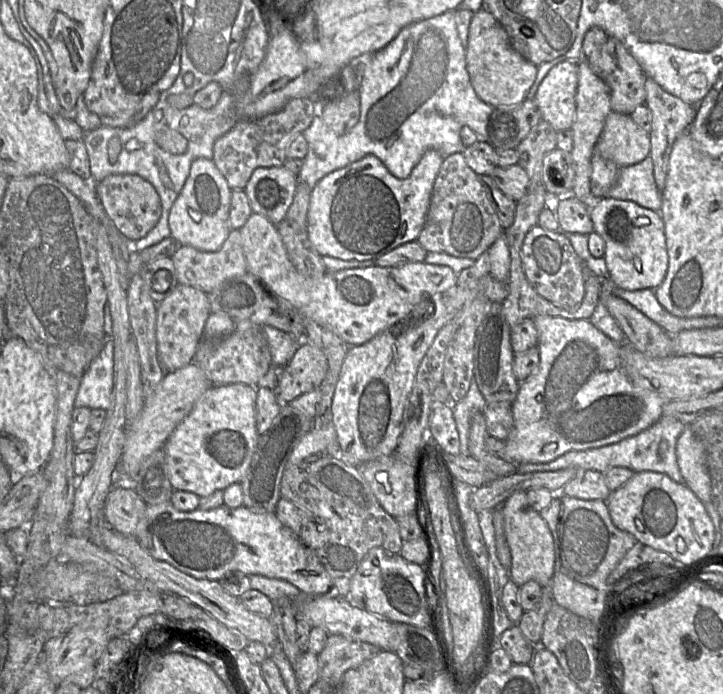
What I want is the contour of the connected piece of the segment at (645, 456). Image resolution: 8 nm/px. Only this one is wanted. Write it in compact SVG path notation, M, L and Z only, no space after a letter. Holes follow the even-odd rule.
M661 417L660 420L646 430L626 437L618 442L586 450L572 450L546 463L519 463L516 469L518 473L558 471L566 468L596 470L605 473L613 467L625 467L631 469L634 473L642 471L663 473L676 483L684 484L684 479L677 463L676 444L686 426L686 424L683 424L674 417ZM662 441L668 444L667 451L664 455L659 454L659 445Z

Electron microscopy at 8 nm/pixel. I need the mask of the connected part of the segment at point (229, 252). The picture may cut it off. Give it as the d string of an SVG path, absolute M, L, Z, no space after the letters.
M231 229L222 247L215 252L205 252L188 245L179 245L171 257L179 284L192 286L208 294L225 281L247 273L247 263L240 231Z

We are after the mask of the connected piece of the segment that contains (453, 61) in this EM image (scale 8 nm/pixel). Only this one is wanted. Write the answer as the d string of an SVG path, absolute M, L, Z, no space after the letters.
M454 11L406 26L386 47L365 59L358 59L341 72L347 71L358 78L355 89L360 96L360 117L357 124L345 135L333 132L319 113L304 130L308 151L297 179L310 188L325 175L369 154L379 158L396 178L405 179L428 150L436 150L444 158L453 153L463 153L466 148L460 137L463 126L472 129L481 141L488 141L488 122L494 108L477 96L471 84L466 67L466 48L457 32Z

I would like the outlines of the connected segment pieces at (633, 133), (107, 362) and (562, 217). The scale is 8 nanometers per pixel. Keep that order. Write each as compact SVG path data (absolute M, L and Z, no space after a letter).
M611 111L595 146L595 153L620 168L637 164L650 154L650 136L630 115Z
M107 337L100 353L84 372L74 400L74 408L103 409L111 406L114 381L114 349Z
M572 195L556 198L551 203L559 222L560 231L589 235L594 231L587 204Z

